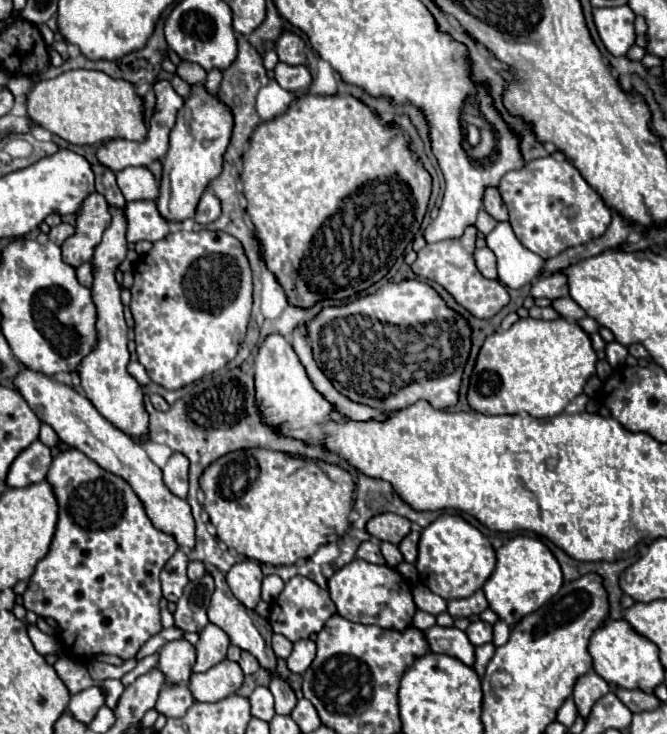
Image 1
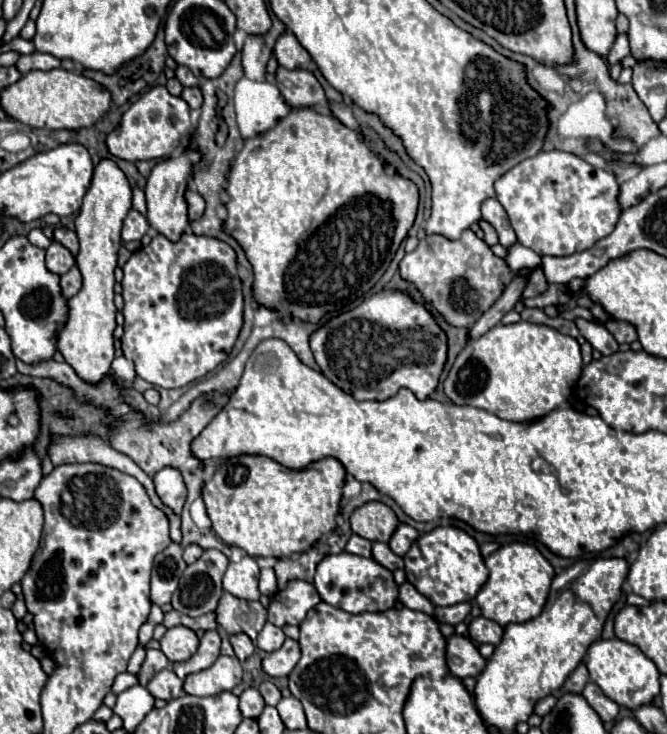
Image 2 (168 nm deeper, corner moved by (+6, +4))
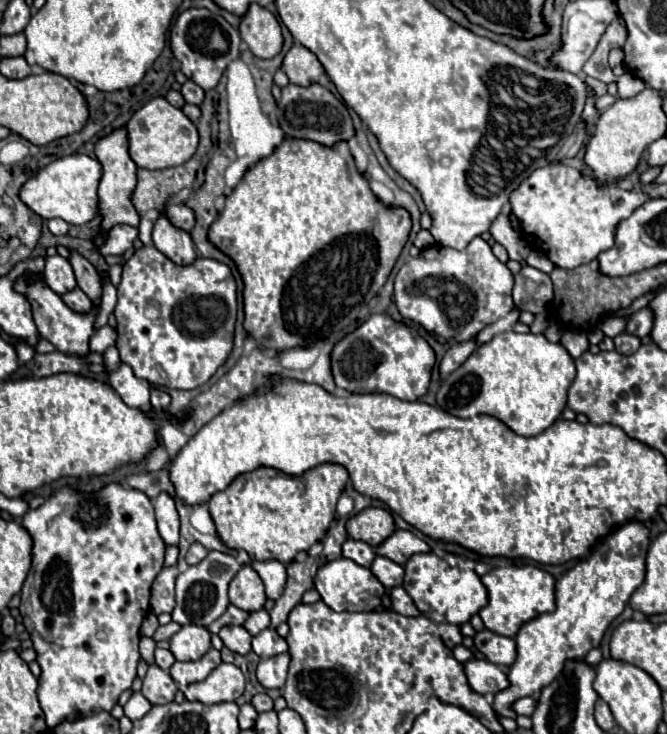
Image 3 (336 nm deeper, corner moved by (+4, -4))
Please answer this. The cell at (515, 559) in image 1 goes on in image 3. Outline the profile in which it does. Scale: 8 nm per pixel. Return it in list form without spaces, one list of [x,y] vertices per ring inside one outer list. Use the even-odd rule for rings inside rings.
[[[510,564],[510,566],[492,568],[490,572],[486,572],[482,576],[482,584],[488,590],[488,604],[480,610],[480,618],[484,620],[484,626],[496,634],[514,638],[516,630],[524,622],[536,618],[538,614],[554,610],[556,580],[548,572],[544,572],[532,564],[526,564],[526,566]]]

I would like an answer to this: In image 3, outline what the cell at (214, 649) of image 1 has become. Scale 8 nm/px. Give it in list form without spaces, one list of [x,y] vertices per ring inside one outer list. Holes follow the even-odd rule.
[[[210,648],[200,660],[196,662],[174,662],[170,668],[170,676],[174,678],[176,684],[188,686],[192,682],[200,682],[208,678],[208,674],[220,664],[220,652],[216,648]]]

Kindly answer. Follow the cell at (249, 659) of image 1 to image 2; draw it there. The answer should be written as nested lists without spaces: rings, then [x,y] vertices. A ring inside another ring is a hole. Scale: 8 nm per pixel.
[[[232,634],[230,644],[232,644],[232,648],[234,648],[240,662],[244,662],[254,652],[254,642],[246,634]]]

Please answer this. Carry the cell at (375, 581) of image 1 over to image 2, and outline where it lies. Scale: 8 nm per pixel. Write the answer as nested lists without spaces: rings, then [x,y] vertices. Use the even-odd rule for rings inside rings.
[[[348,552],[324,556],[322,562],[316,566],[314,586],[324,602],[328,602],[336,608],[342,608],[346,612],[352,612],[352,614],[388,610],[398,600],[398,586],[392,578],[392,572],[382,568],[372,558],[354,556]]]

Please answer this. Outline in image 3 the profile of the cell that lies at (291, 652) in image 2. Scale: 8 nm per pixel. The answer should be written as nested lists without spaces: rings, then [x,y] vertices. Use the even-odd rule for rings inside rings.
[[[278,654],[272,658],[260,660],[256,668],[256,678],[264,688],[282,688],[286,682],[286,674],[290,668],[290,654]]]

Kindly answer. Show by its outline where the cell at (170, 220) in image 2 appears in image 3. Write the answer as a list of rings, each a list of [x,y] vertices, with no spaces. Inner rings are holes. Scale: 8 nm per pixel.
[[[160,214],[156,218],[152,230],[152,242],[164,256],[168,256],[176,264],[188,264],[194,262],[196,258],[196,248],[190,234],[186,230],[172,226],[166,214]]]

